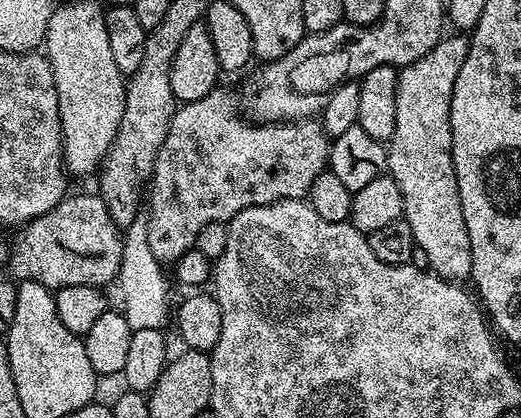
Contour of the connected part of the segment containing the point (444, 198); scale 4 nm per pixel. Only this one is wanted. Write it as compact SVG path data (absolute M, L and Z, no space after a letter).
M454 36L458 38L443 37L442 41L435 44L427 54L418 58L412 64L401 67L398 70L398 87L396 88L396 132L390 137L388 149L386 151L386 165L390 177L396 180L396 184L400 188L400 196L402 197L402 218L412 228L412 236L414 237L414 245L426 257L425 265L429 267L433 273L446 282L462 284L470 278L472 272L472 244L468 240L468 224L464 224L464 212L460 208L460 192L458 191L458 177L456 176L456 168L452 160L452 124L450 123L450 105L452 104L452 88L456 88L456 76L460 72L460 68L464 68L464 60L470 51L469 41L462 36Z

